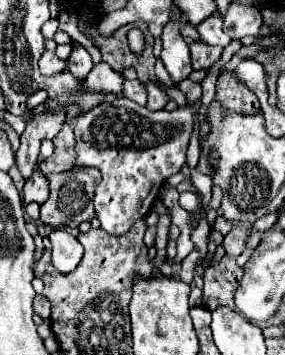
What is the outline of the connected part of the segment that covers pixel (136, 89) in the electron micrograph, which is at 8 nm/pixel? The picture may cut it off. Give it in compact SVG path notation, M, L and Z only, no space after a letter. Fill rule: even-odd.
M125 81L125 89L123 89L125 97L139 103L139 105L145 105L147 103L147 89L139 83L139 81Z

